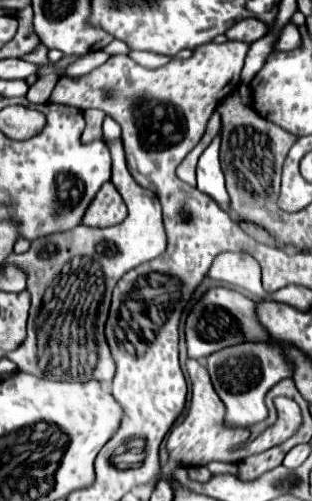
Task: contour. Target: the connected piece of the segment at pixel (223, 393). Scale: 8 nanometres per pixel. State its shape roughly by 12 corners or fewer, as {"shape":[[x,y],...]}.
{"shape":[[243,342],[207,358],[231,426],[267,418],[265,394],[291,378],[283,350]]}

